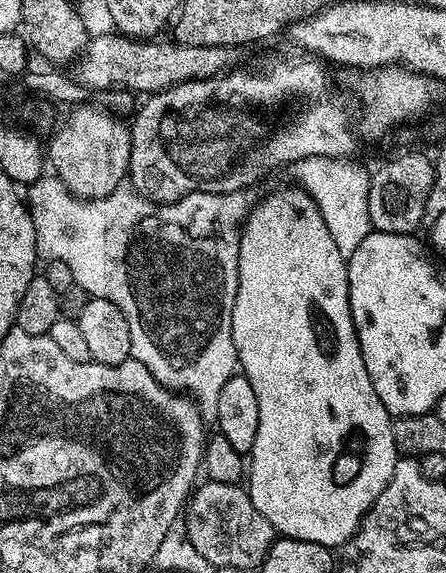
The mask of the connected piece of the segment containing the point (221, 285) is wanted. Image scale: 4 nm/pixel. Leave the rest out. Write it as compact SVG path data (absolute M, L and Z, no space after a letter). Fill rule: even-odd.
M53 173L43 174L42 178L29 184L25 192L24 203L30 209L32 225L36 229L36 249L43 260L56 259L64 261L68 269L72 269L72 277L79 288L90 287L89 294L112 301L124 313L128 321L128 333L132 333L131 356L137 363L142 363L156 377L160 385L164 385L175 393L185 393L193 397L203 416L213 417L216 413L216 401L220 397L220 389L224 389L224 381L228 381L239 370L236 345L232 341L232 309L236 305L236 289L238 288L238 254L240 253L240 237L247 215L250 214L252 199L246 191L233 191L217 195L207 191L194 191L175 203L153 203L146 196L133 189L119 189L108 193L102 199L81 199L66 188Z

